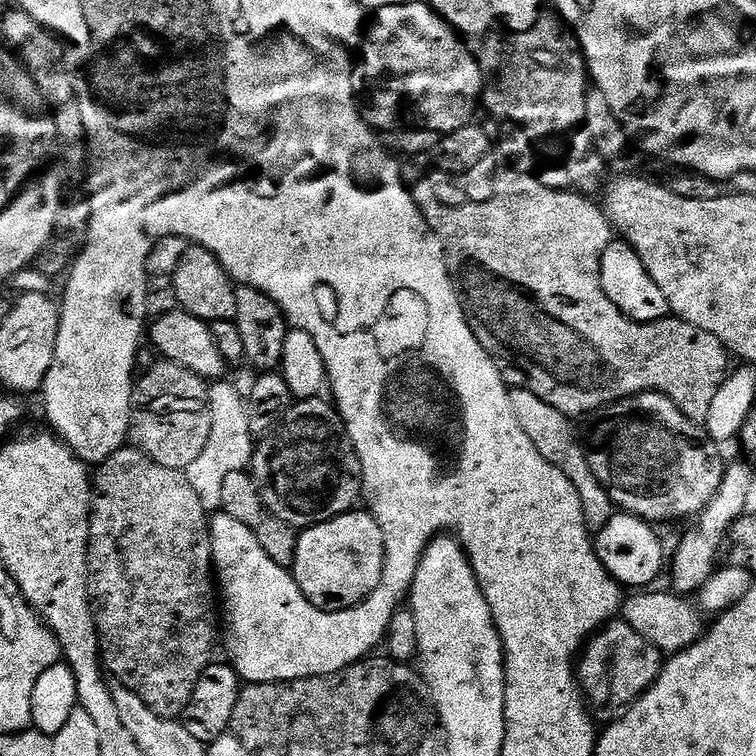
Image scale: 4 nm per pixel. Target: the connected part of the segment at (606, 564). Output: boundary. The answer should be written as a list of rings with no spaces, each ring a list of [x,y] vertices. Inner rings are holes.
[[[613,514],[606,526],[602,527],[600,532],[595,533],[594,547],[596,557],[602,562],[604,569],[613,576],[618,583],[628,590],[644,590],[652,584],[660,576],[660,571],[665,571],[666,556],[664,560],[664,544],[660,541],[660,536],[655,532],[653,525],[647,520],[642,520],[638,516],[631,514]]]

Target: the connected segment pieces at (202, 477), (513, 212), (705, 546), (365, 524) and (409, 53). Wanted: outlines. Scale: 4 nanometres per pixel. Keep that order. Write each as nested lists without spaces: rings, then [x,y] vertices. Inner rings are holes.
[[[216,382],[208,389],[208,412],[210,416],[210,438],[199,455],[186,471],[190,486],[198,493],[202,506],[210,514],[222,509],[222,486],[226,477],[243,472],[251,465],[254,437],[250,430],[248,405],[242,392],[229,382]]]
[[[510,171],[497,175],[494,194],[481,204],[467,202],[457,208],[443,205],[435,198],[434,189],[428,178],[422,178],[416,185],[413,183],[410,191],[418,210],[426,218],[430,230],[444,244],[444,261],[448,263],[448,274],[451,276],[453,284],[456,285],[456,291],[460,294],[460,304],[464,308],[464,316],[468,319],[470,330],[474,330],[474,338],[478,338],[482,350],[486,350],[486,354],[490,354],[490,358],[498,366],[505,384],[513,389],[528,389],[542,402],[548,403],[554,410],[560,411],[569,418],[588,415],[591,417],[593,414],[609,408],[612,404],[617,404],[619,400],[625,400],[643,392],[660,392],[666,398],[670,398],[670,402],[674,402],[674,406],[678,406],[678,410],[682,410],[682,414],[686,418],[697,422],[707,421],[710,405],[714,402],[714,394],[718,394],[718,390],[730,375],[730,367],[728,368],[730,353],[724,349],[722,342],[718,342],[718,338],[714,338],[714,334],[706,334],[706,330],[698,330],[698,326],[690,326],[690,322],[665,318],[649,324],[640,324],[629,316],[623,316],[618,310],[618,306],[614,306],[614,302],[610,302],[610,298],[606,298],[606,294],[602,290],[600,263],[602,254],[606,254],[606,246],[612,244],[614,229],[608,220],[608,213],[597,201],[595,204],[594,201],[579,196],[576,190],[567,192],[550,190],[548,187],[542,186],[539,175],[527,176]]]
[[[729,463],[724,469],[724,481],[718,490],[718,494],[698,517],[700,528],[693,532],[688,532],[680,540],[680,545],[676,548],[676,557],[671,557],[670,572],[672,568],[671,587],[680,594],[699,593],[704,583],[711,578],[712,573],[718,568],[716,555],[721,555],[722,549],[726,544],[726,537],[729,528],[732,527],[735,520],[745,515],[746,509],[746,492],[750,489],[750,484],[754,479],[754,473],[744,464]],[[692,592],[692,593],[688,593]]]
[[[353,510],[326,522],[305,528],[296,537],[296,557],[290,569],[302,594],[324,612],[341,612],[354,608],[378,586],[384,569],[384,543],[378,522],[367,510]]]
[[[426,2],[377,8],[373,16],[376,17],[373,20],[371,17],[370,27],[363,37],[362,47],[354,64],[356,95],[363,105],[362,115],[369,128],[385,133],[401,126],[415,126],[447,134],[469,123],[473,119],[476,99],[479,96],[481,99],[486,81],[478,62],[455,30]]]

